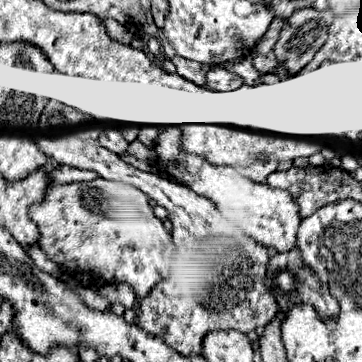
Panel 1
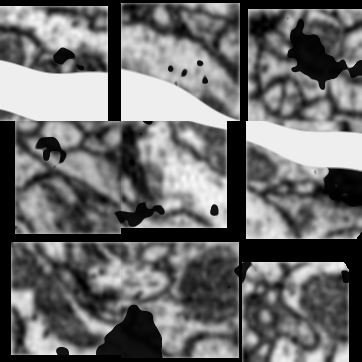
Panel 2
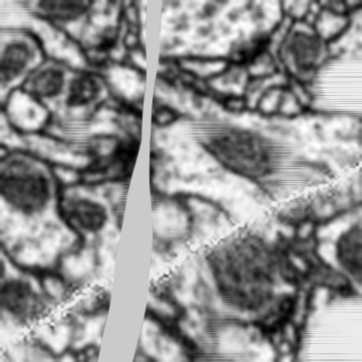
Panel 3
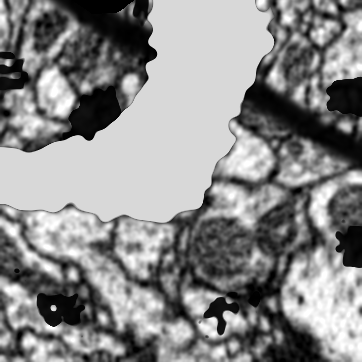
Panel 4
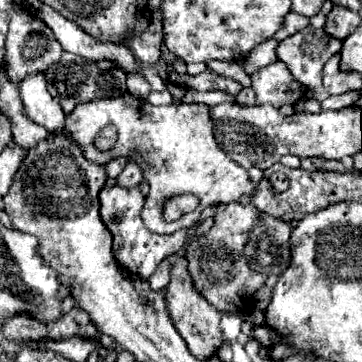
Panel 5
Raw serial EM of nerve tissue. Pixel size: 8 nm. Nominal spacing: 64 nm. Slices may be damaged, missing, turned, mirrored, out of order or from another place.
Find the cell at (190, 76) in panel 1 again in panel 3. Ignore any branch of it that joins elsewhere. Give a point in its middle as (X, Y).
(203, 70)

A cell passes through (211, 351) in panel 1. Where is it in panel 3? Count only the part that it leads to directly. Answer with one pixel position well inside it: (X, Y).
(249, 350)

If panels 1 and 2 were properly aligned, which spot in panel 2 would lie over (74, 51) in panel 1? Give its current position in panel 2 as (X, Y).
(62, 40)

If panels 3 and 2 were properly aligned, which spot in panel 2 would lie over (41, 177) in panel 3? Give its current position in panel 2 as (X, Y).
(81, 196)

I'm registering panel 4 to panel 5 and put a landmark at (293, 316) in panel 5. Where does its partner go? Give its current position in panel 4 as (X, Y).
(300, 308)

